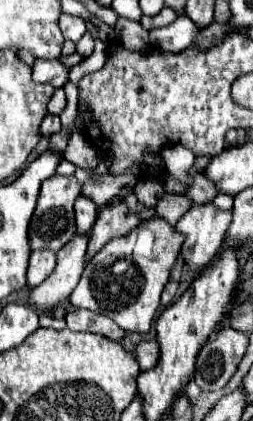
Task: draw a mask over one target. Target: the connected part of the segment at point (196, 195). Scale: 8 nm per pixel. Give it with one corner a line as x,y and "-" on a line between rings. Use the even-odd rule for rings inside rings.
195,165
189,170
191,176
195,177
195,181
193,181
193,185
185,191
185,193
181,193
183,197
187,197
187,199
191,199
191,201
195,201
197,205
199,203
209,203
215,195
217,195
217,191
209,185
209,181
205,179
205,168
197,170

